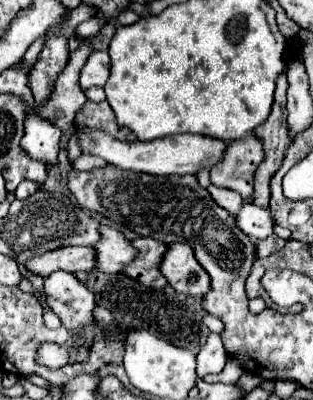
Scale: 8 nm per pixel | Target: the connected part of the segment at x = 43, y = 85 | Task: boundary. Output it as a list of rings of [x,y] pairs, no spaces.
[[[53,28],[47,32],[49,42],[45,44],[43,52],[39,54],[39,60],[33,64],[31,74],[29,74],[29,86],[35,96],[37,106],[45,106],[51,98],[51,92],[55,88],[57,76],[63,72],[69,60],[69,50],[67,50],[67,38],[59,36],[59,28]]]

